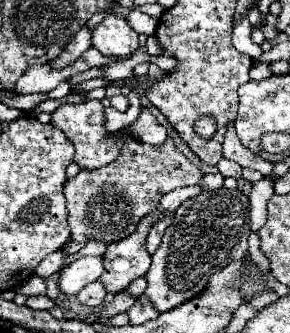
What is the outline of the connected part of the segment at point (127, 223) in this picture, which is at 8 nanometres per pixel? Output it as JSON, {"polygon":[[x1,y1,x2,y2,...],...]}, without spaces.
{"polygon":[[127,138,119,160,91,172,81,170,75,178,65,182,71,238,75,242,83,242,85,238,103,240,107,244,117,242,129,236,145,214,155,210,163,194,181,186,195,186,201,176,201,170,173,146,171,138,165,140,163,148]]}

